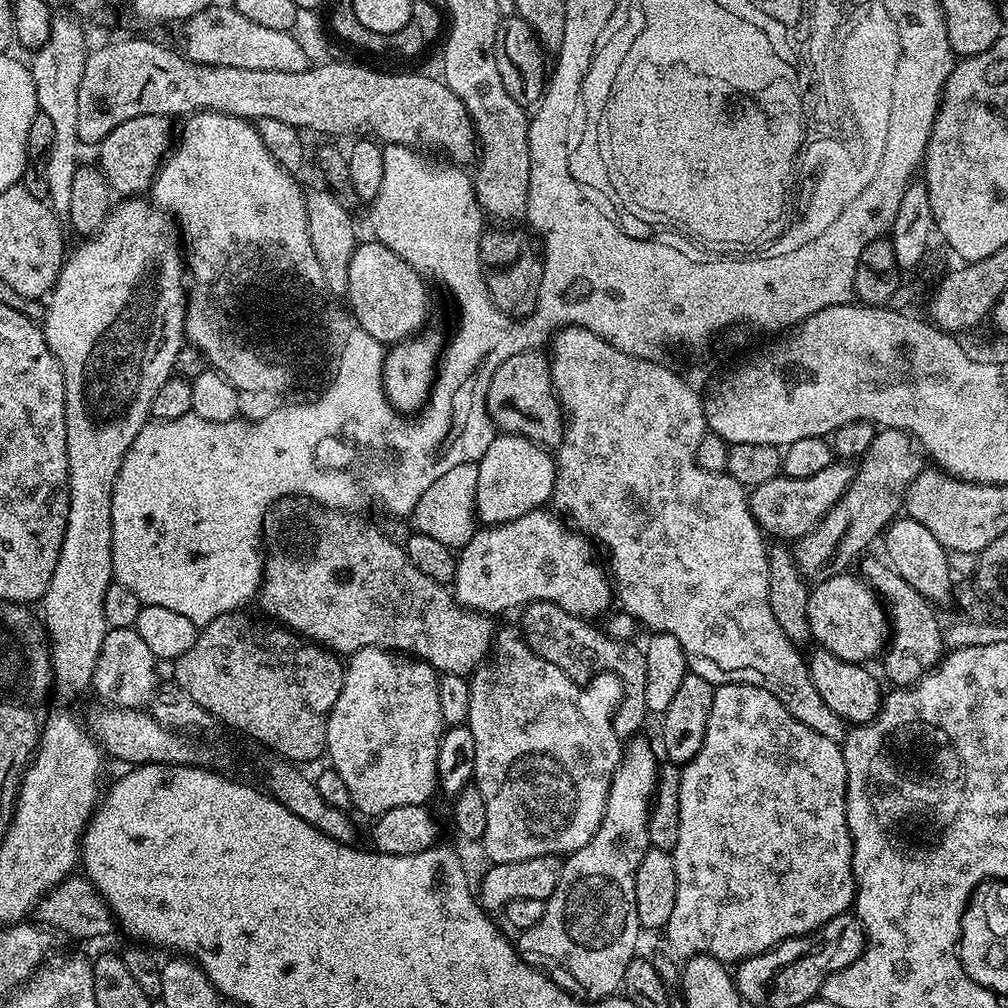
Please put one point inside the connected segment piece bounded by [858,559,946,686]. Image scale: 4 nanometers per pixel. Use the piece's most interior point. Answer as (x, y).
(915, 647)

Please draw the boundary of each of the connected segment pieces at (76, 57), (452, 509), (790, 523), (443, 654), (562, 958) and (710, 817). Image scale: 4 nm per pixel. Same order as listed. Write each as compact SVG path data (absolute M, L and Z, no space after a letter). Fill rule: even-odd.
M53 15L50 38L46 38L44 45L31 53L32 60L30 59L37 109L46 114L54 126L54 142L42 165L42 171L48 191L46 203L57 214L67 213L74 174L82 164L82 145L78 138L78 85L82 82L82 70L89 54L89 49L84 48L81 21L75 15L64 15L68 16Z
M476 464L454 466L442 478L437 478L422 498L418 498L418 506L414 506L410 523L416 532L427 534L447 548L459 550L470 542L470 538L478 531L476 518L476 490L478 488L478 470Z
M833 462L826 466L826 470L810 474L810 478L790 478L781 474L770 482L762 482L762 486L751 489L748 508L761 532L769 537L776 536L772 538L780 542L795 542L806 535L835 506L838 498L842 498L853 475L853 465L848 462Z
M281 502L275 505L270 514L270 528L276 531L276 549L264 561L264 578L258 593L258 604L261 604L269 617L275 618L283 627L291 628L293 632L337 653L351 654L360 648L386 648L393 652L407 654L415 659L424 660L436 669L437 673L458 674L468 678L488 659L492 651L492 642L498 631L497 625L492 625L493 617L483 612L473 612L457 604L453 593L445 585L434 578L426 578L418 566L408 561L405 549L400 548L384 532L379 532L372 524L359 520L356 514L348 510L326 508L315 502Z
M629 739L623 749L620 765L614 770L608 787L606 810L594 838L590 838L586 846L571 853L561 863L558 886L554 886L554 894L550 894L550 898L544 901L542 918L538 918L534 926L519 933L514 940L516 953L531 968L540 969L559 988L585 1002L605 1000L607 996L617 995L621 991L620 983L622 974L626 974L626 966L630 966L632 959L638 955L636 943L640 940L642 929L634 902L634 878L650 847L648 814L652 807L652 796L656 792L658 771L655 750L640 739Z
M718 684L715 685L712 694L712 705L710 706L710 718L706 722L706 736L702 742L702 748L698 750L698 754L688 764L680 768L680 789L678 790L678 842L671 850L671 858L674 862L674 874L676 875L676 893L674 894L674 911L670 913L670 922L666 929L668 935L668 944L674 951L680 955L680 958L690 956L713 956L718 958L724 964L729 966L735 965L741 960L762 954L766 950L776 947L777 944L786 942L795 936L808 936L811 932L817 932L826 922L830 922L830 918L834 918L838 914L849 911L853 907L856 898L856 879L852 873L852 835L848 829L846 822L846 806L844 795L846 794L846 782L848 775L846 774L846 764L844 762L843 747L837 741L825 738L823 734L817 734L816 731L810 730L810 726L806 726L802 722L798 722L798 718L794 718L790 714L790 710L786 710L786 706L782 706L782 702L778 702L778 698L774 698L774 694L770 694L770 690L762 690L758 686L750 686L749 684Z

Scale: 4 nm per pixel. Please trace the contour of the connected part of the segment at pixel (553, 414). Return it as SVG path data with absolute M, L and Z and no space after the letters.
M533 350L514 354L514 358L506 358L506 362L502 362L498 370L494 370L494 378L490 378L484 405L488 408L488 416L493 425L501 433L524 436L527 440L552 450L564 436L566 417L560 411L556 393L552 391L552 366L549 357L542 353L543 351Z

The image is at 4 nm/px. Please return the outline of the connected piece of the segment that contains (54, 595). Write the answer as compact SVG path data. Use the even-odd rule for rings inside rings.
M121 199L108 213L100 229L81 239L80 245L67 253L60 267L60 277L47 301L48 313L42 319L44 337L54 358L58 358L64 379L68 455L66 534L62 538L58 566L54 566L54 574L50 574L50 586L46 586L42 601L42 628L52 657L54 690L56 688L68 700L92 688L94 666L109 630L102 602L106 590L114 582L110 522L114 482L126 450L130 450L134 438L138 438L145 424L149 423L154 394L158 394L162 382L173 376L174 360L186 344L186 272L182 267L182 244L173 221L166 219L165 215L154 211L147 199Z

